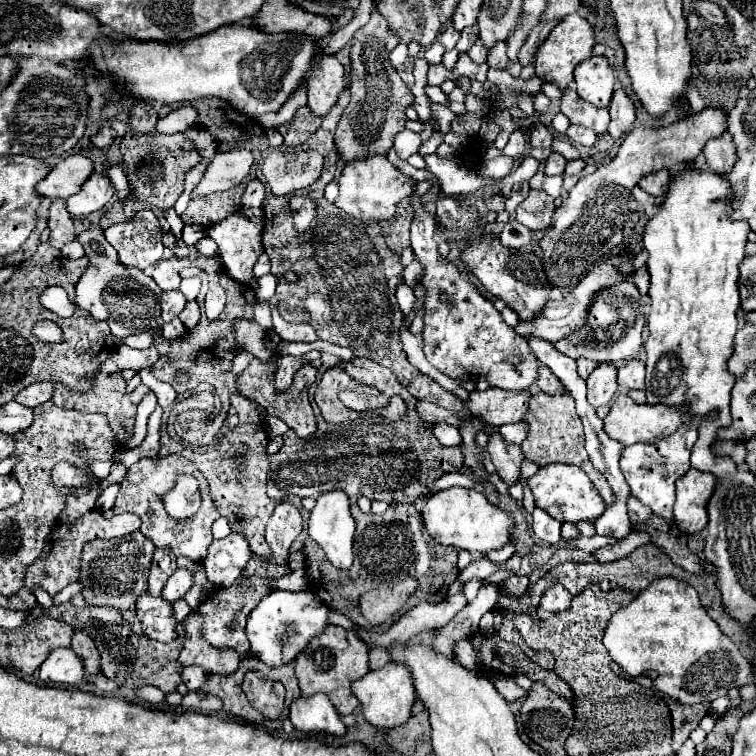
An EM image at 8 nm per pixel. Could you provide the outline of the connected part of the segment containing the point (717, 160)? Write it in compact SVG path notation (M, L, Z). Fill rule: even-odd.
M729 133L721 135L719 139L711 139L707 143L707 147L703 149L705 153L705 159L707 159L707 165L717 171L717 173L727 173L735 167L735 163L739 161L739 155L737 155L737 147L735 147L735 141L731 139Z

